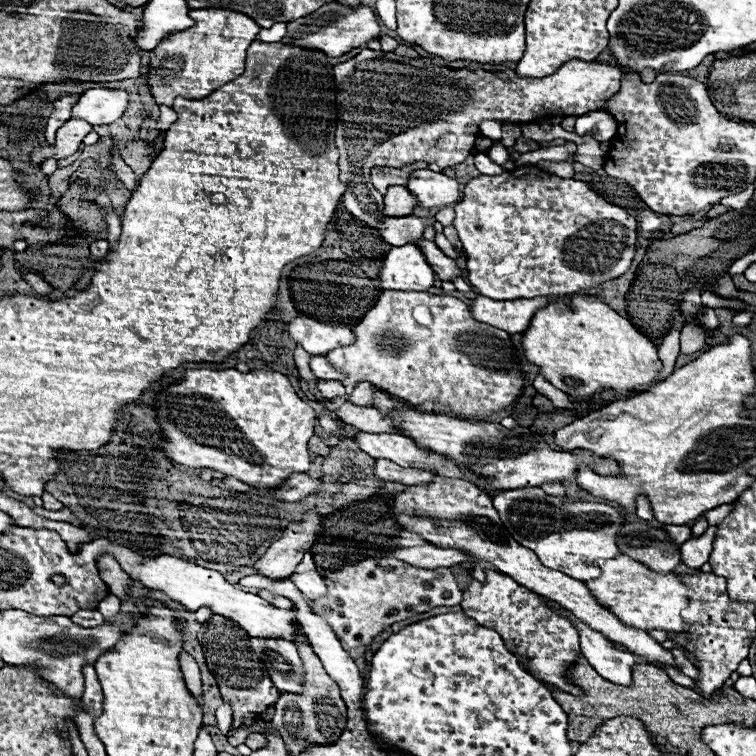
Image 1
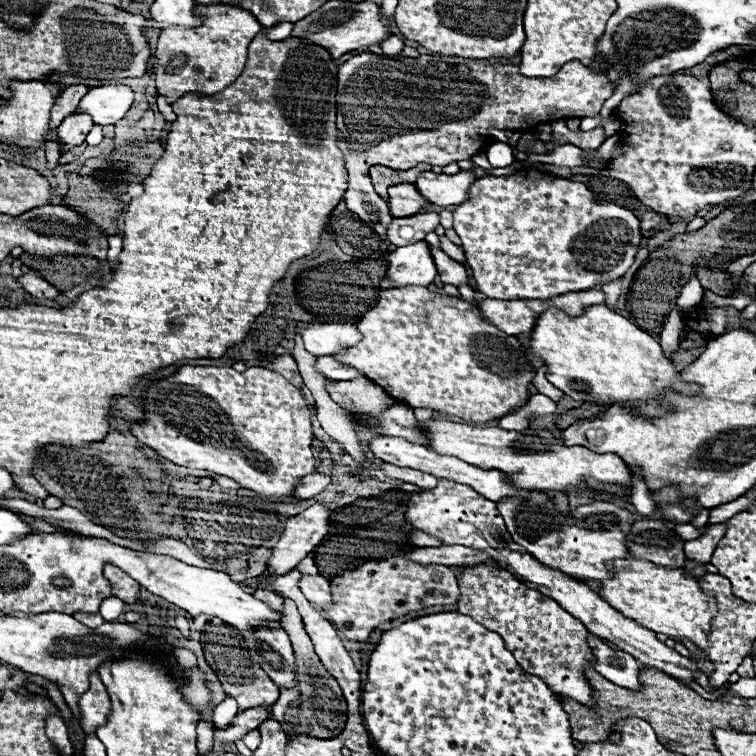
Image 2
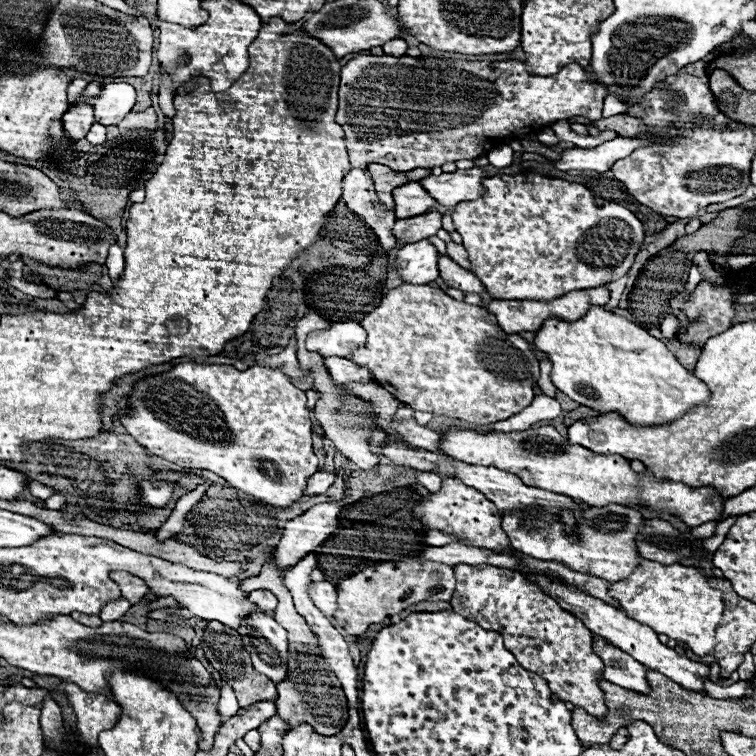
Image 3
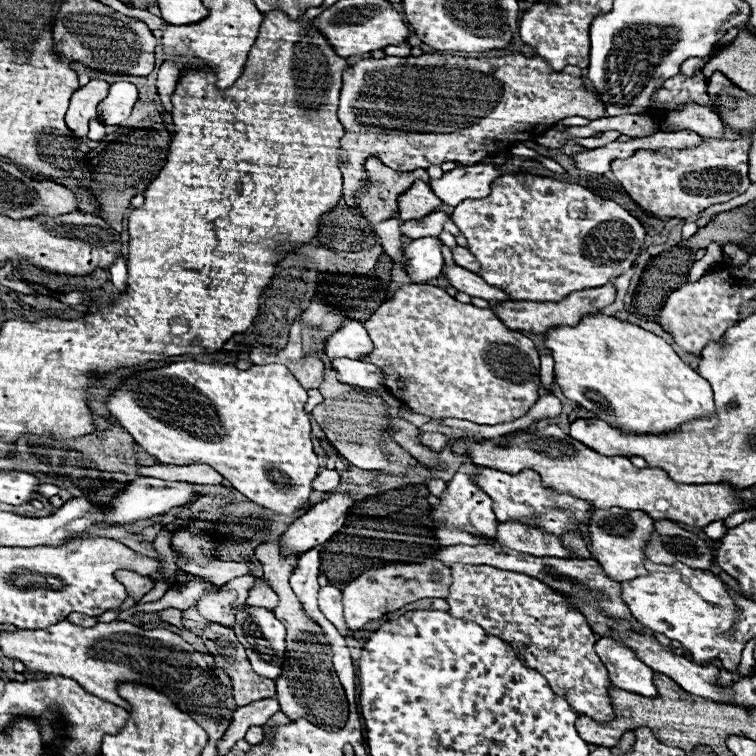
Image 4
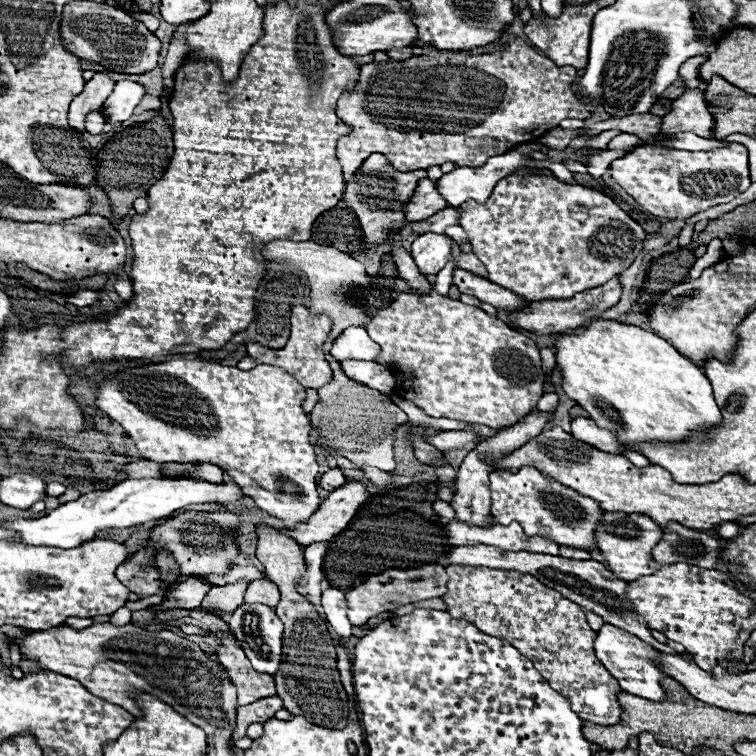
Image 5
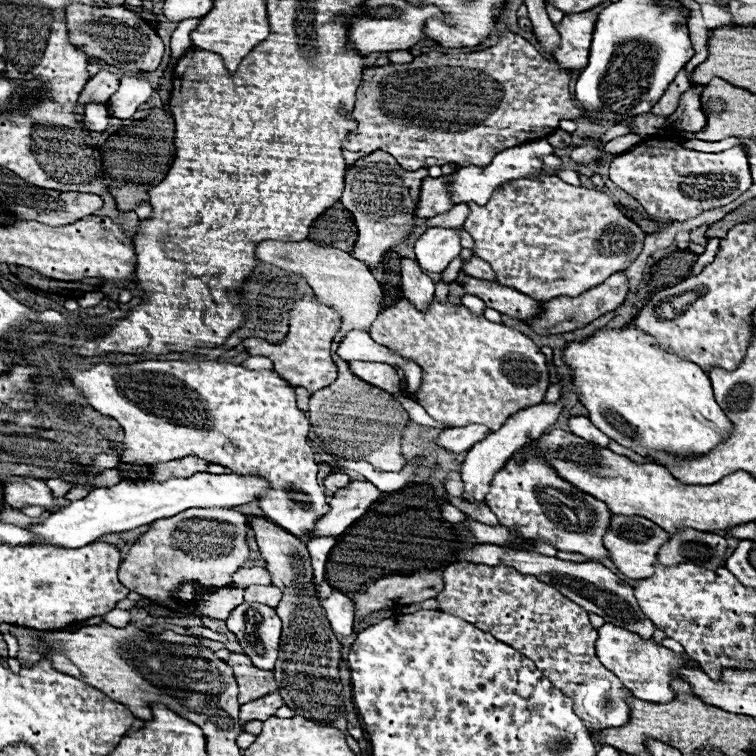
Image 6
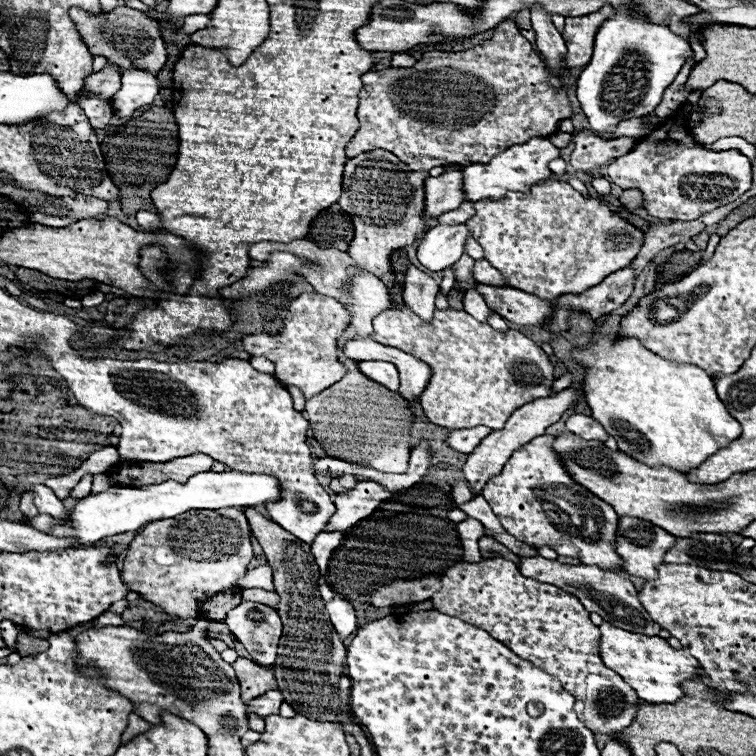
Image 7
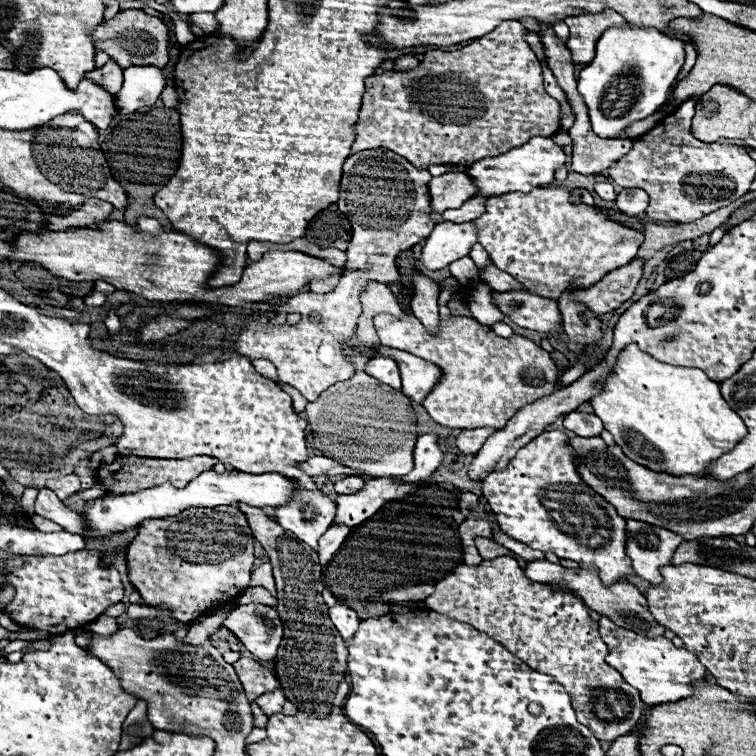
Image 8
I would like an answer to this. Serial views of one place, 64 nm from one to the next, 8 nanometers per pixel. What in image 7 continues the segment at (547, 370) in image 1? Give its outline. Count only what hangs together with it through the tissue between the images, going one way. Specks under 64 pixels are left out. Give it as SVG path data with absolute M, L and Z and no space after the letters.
M604 336L598 338L596 344L572 348L572 358L584 368L582 390L592 410L592 418L616 438L622 452L642 464L670 466L678 472L688 472L740 436L740 422L728 416L728 410L716 396L712 378L694 364L666 360L644 348L638 338L610 340Z

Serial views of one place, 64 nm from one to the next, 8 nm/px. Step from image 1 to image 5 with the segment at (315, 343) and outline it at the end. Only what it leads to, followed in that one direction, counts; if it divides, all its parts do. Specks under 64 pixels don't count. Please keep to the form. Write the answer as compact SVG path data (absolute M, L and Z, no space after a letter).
M350 326L332 344L330 356L336 360L374 360L380 354L380 346L370 340L366 328Z

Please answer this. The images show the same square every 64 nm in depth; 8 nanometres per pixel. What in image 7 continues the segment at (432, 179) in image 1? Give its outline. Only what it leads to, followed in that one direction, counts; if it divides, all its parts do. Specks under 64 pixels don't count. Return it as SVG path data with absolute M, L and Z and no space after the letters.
M532 138L526 144L518 144L518 146L510 146L508 150L500 152L498 156L494 156L488 164L470 164L462 170L464 176L464 200L468 202L480 202L480 200L498 200L500 196L504 196L508 190L514 192L528 192L530 184L538 184L542 180L550 178L550 168L548 162L560 158L560 152L556 146L550 144L548 138Z

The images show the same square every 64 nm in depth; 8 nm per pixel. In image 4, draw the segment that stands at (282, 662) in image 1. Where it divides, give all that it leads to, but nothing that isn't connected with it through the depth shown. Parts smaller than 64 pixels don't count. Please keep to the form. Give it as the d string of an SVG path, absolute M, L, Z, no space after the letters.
M244 606L236 614L236 624L232 628L234 628L240 644L246 648L246 654L252 662L254 672L276 680L282 674L282 662L284 662L284 654L286 654L286 642L284 642L286 628L280 620L276 620L274 612L264 610L264 608L256 608L256 606Z

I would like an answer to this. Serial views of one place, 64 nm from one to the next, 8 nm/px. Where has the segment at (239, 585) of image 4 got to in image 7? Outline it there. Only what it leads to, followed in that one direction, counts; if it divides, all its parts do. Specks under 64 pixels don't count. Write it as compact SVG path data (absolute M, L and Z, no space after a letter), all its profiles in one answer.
M229 590L218 592L214 598L210 598L202 608L200 614L210 620L224 620L226 612L236 608L242 602L242 590Z

